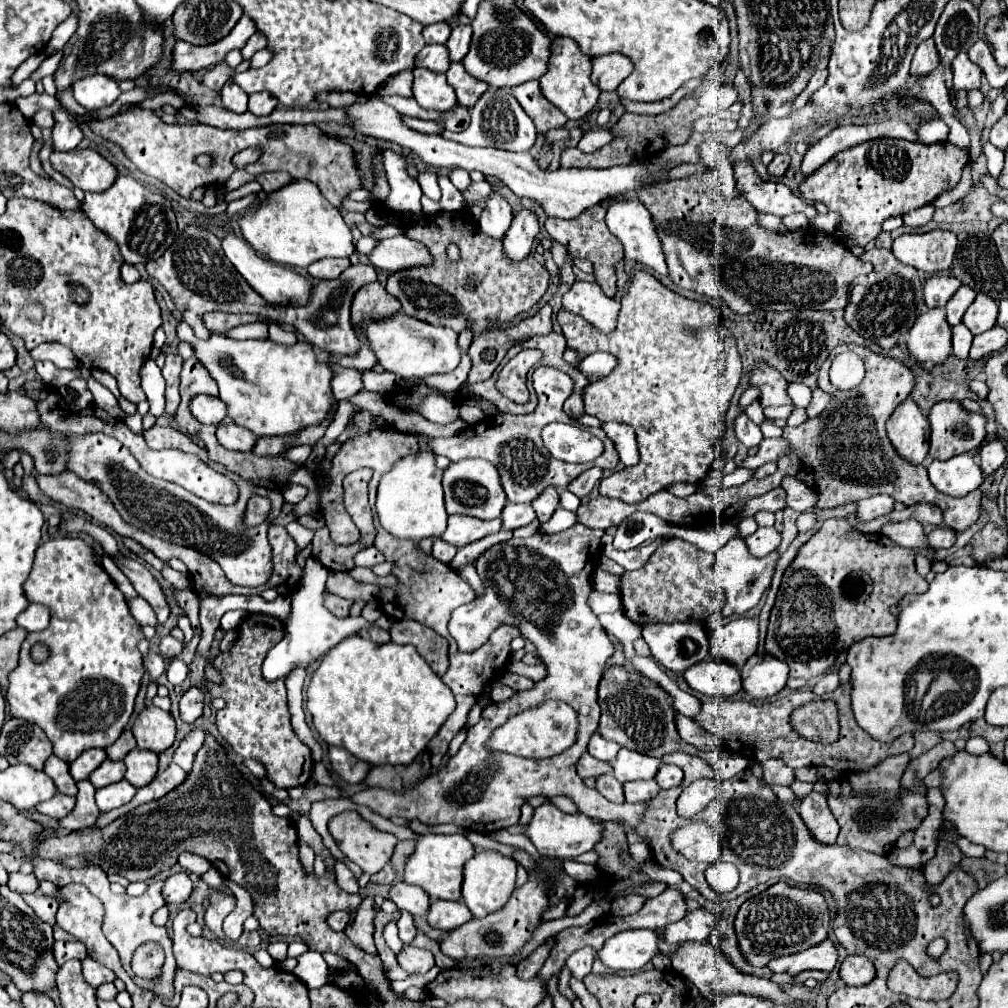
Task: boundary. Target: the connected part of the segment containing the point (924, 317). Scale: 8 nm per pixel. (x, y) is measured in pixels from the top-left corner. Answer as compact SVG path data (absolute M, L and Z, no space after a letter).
M931 308L931 310L927 310L925 314L921 314L921 316L915 320L913 328L909 330L907 348L909 348L909 352L911 352L917 360L921 360L921 362L931 360L931 362L935 362L935 364L941 364L941 362L947 360L947 356L949 356L949 352L951 352L951 326L949 326L947 320L945 320L945 308Z

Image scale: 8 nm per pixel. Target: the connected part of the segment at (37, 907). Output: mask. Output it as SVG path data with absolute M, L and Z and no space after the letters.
M33 892L33 894L23 894L23 900L35 910L35 914L37 914L43 922L55 926L55 906L57 906L57 904L55 904L51 898L45 900L45 896L39 896L39 892Z

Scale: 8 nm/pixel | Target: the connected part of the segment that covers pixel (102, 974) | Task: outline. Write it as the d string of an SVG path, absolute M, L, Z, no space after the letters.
M83 958L81 960L81 966L83 966L83 978L87 980L87 984L91 984L93 988L97 988L99 984L105 984L105 982L113 982L115 980L115 974L109 970L109 968L103 968L103 964L95 962L93 958Z

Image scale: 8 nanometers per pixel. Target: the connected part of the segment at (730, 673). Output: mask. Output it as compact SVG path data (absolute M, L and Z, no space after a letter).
M703 660L683 674L689 688L711 698L729 698L741 690L741 676L733 664Z

